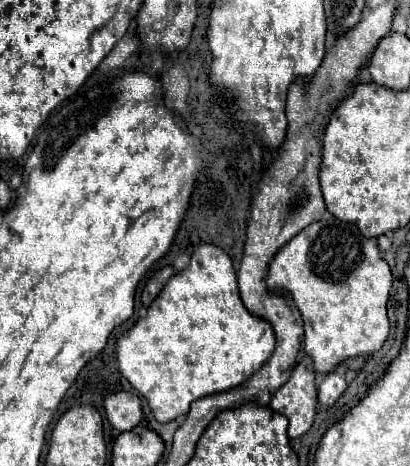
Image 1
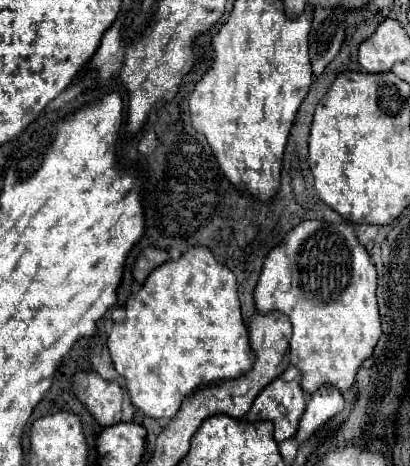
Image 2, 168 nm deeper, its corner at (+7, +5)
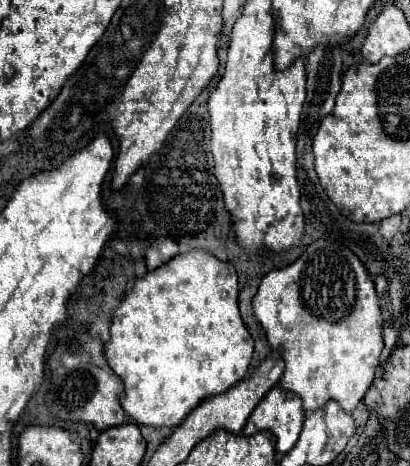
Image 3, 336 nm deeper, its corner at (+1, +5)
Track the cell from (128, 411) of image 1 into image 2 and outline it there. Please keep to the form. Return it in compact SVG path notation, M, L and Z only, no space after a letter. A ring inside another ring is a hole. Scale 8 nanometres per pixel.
M78 373L74 375L74 395L80 403L94 415L102 425L116 425L122 421L122 399L124 391L118 383L102 379L98 373Z

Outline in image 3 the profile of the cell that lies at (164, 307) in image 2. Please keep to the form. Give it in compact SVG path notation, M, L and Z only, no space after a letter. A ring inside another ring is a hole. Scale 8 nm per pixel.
M200 251L200 253L186 253L186 255L176 255L174 259L170 259L166 265L148 271L142 279L136 279L134 287L130 293L126 293L122 305L114 311L112 315L112 327L110 327L110 341L104 345L104 357L110 365L110 369L114 371L116 377L122 379L124 383L124 393L120 397L120 405L126 411L126 415L130 415L138 425L150 425L150 427L178 427L178 423L182 423L182 419L192 411L192 407L196 407L198 403L202 403L202 399L220 395L224 391L228 391L230 387L234 387L238 381L244 379L248 367L250 367L250 359L252 359L252 351L254 351L254 341L250 337L250 333L246 331L242 319L240 319L240 311L238 311L238 281L236 281L236 269L230 263L222 263L218 261L214 255Z

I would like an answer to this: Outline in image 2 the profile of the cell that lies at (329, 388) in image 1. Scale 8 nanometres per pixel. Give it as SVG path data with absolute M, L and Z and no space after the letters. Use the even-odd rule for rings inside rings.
M320 387L320 391L316 391L316 395L310 395L308 399L296 439L298 441L308 439L318 427L322 427L334 415L338 415L342 407L344 407L342 391L336 391L334 387Z

